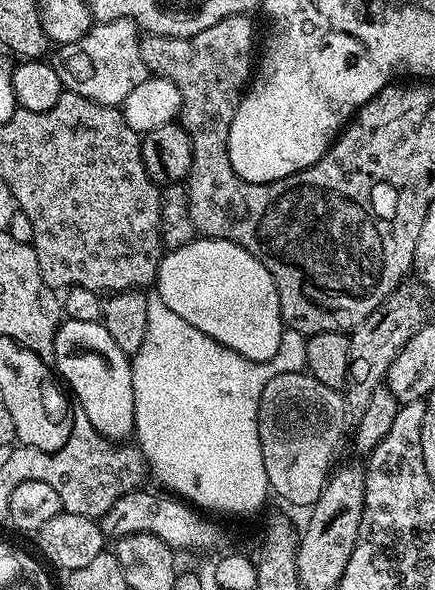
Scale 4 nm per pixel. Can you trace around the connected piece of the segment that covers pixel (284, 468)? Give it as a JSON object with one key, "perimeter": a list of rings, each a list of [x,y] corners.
{"perimeter":[[[291,370],[288,374],[275,374],[265,392],[261,392],[259,408],[259,434],[261,454],[264,456],[265,474],[272,491],[280,494],[287,502],[295,506],[310,508],[321,496],[328,475],[332,471],[335,449],[339,446],[339,433],[343,430],[345,399],[338,390],[325,388],[321,380],[311,374]]]}

